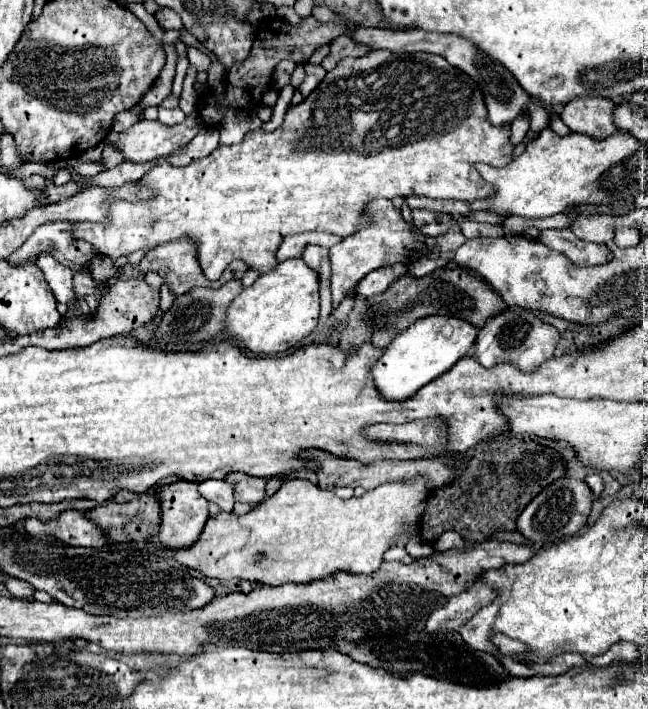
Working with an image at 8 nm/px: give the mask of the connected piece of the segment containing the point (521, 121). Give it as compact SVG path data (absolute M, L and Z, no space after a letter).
M528 116L516 118L516 122L512 122L512 126L510 126L510 142L514 146L518 146L524 140L526 132L528 132Z

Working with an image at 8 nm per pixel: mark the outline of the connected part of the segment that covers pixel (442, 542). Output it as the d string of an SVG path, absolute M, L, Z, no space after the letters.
M444 532L432 546L436 552L448 552L448 550L464 550L468 544L456 532Z

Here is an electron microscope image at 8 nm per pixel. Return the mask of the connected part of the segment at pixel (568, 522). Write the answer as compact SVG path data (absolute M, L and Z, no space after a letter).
M564 478L552 482L548 488L544 488L518 516L518 530L524 534L526 540L534 544L546 544L546 542L558 542L562 538L578 534L578 530L584 528L592 508L592 490L584 480Z

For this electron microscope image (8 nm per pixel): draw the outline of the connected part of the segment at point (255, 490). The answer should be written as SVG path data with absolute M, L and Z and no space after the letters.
M228 474L226 478L234 486L234 498L242 504L258 506L266 500L266 480L264 478L252 478L246 474Z

